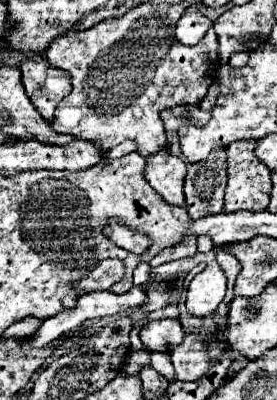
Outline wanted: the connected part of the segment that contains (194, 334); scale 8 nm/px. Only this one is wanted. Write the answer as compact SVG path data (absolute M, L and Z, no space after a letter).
M216 252L216 262L220 264L220 268L224 270L226 278L228 278L228 292L222 300L222 304L216 308L216 312L212 312L210 316L202 316L202 318L194 318L186 312L184 302L178 302L178 310L180 310L180 324L184 328L184 342L180 346L176 346L170 352L170 362L174 364L174 378L176 380L186 380L186 382L194 382L198 378L202 378L212 366L214 362L218 362L218 358L226 352L232 352L230 342L226 340L226 326L228 326L228 304L234 298L234 280L240 274L240 262L230 254L230 252Z

